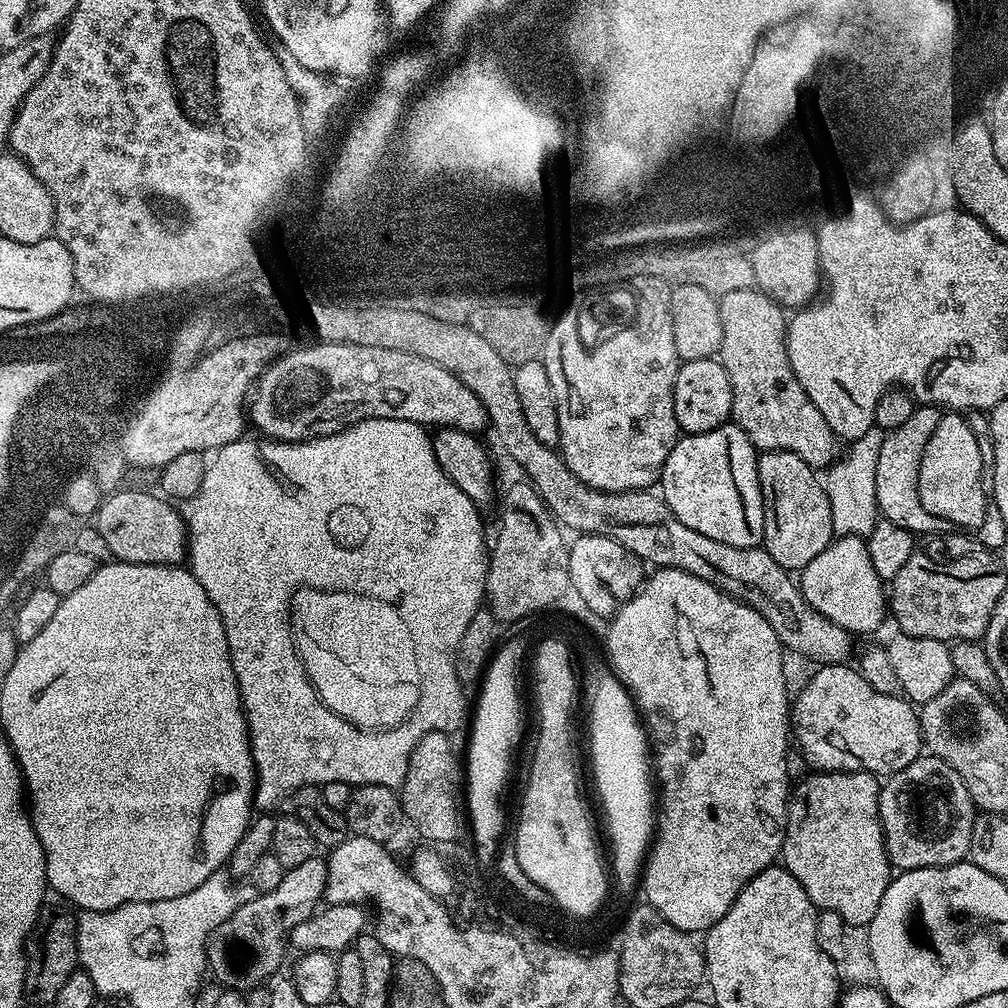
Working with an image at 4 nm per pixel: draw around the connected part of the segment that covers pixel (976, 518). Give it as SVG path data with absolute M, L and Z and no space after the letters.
M953 411L943 413L920 459L918 492L923 509L958 528L972 532L983 529L989 505L986 480L982 478L985 468L983 452L967 417Z

